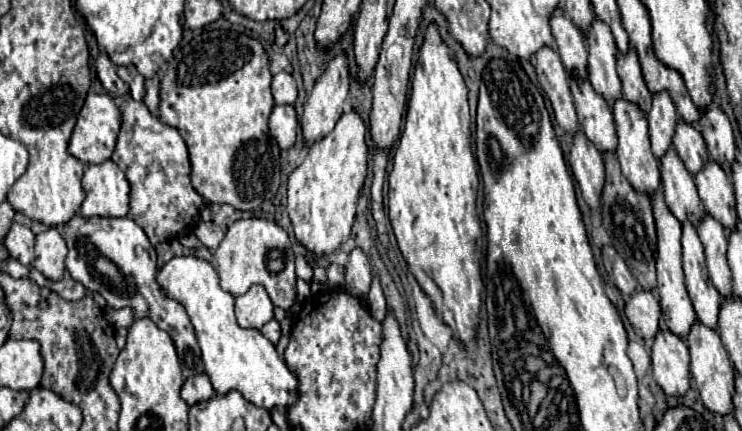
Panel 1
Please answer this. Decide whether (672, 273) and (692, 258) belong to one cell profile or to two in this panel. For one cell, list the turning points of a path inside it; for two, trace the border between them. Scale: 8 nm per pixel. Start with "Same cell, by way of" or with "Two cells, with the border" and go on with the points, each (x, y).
Two cells, with the border (682, 224), (682, 268), (684, 271), (685, 285), (687, 291), (689, 292), (691, 303), (695, 308), (695, 313), (697, 314), (698, 320)

